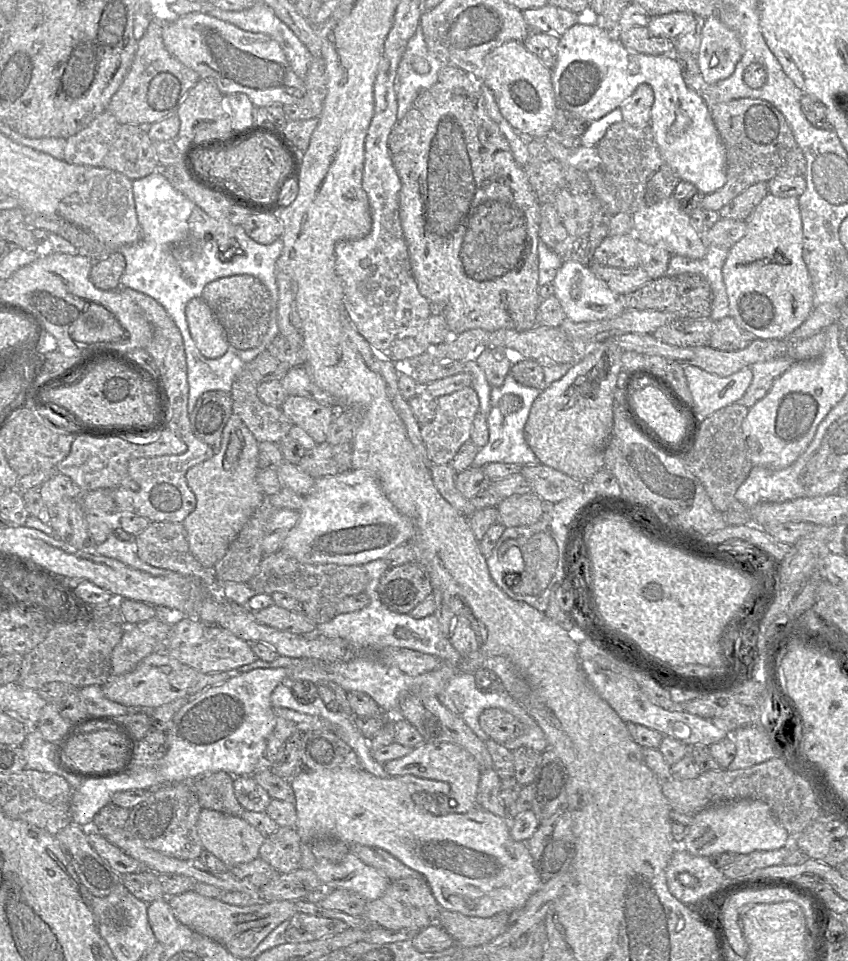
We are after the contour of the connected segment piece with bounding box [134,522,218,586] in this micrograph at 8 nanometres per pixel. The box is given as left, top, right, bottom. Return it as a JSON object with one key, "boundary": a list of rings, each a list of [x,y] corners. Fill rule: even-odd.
{"boundary":[[[151,522],[148,527],[134,537],[139,558],[147,564],[173,571],[187,578],[197,579],[206,586],[218,584],[212,569],[205,568],[191,553],[186,530],[182,523]]]}

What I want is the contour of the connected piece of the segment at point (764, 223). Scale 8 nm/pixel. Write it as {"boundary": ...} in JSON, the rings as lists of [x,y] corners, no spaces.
{"boundary":[[[768,193],[757,205],[747,219],[747,230],[744,236],[737,241],[728,251],[722,274],[729,301],[729,315],[743,329],[755,336],[757,339],[785,339],[795,331],[809,317],[813,310],[813,286],[807,265],[803,258],[803,224],[799,208],[798,197],[778,197]]]}

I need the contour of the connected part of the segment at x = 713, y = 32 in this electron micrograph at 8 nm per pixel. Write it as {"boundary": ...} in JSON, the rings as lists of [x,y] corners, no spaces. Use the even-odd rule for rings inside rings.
{"boundary":[[[717,17],[706,18],[697,53],[700,73],[705,82],[714,84],[729,78],[744,54],[738,34]]]}

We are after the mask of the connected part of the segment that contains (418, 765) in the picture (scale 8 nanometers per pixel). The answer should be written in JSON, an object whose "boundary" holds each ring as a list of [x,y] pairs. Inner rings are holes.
{"boundary":[[[423,743],[413,748],[406,756],[391,760],[383,767],[389,776],[412,775],[419,778],[448,783],[456,799],[449,798],[448,808],[452,812],[465,814],[478,806],[477,794],[481,776],[481,769],[478,761],[463,747],[449,743]]]}

